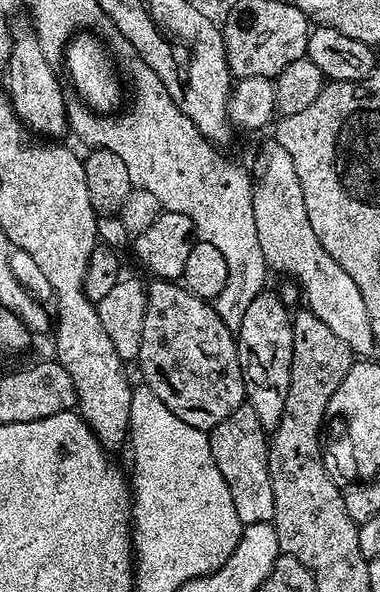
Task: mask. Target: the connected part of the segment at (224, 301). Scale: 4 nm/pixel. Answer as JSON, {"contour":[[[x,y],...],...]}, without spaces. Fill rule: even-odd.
{"contour":[[[117,42],[114,55],[126,76],[126,83],[132,86],[132,115],[113,114],[109,117],[104,113],[73,114],[70,127],[80,134],[85,148],[95,149],[105,147],[110,153],[118,153],[126,169],[130,173],[130,181],[135,189],[146,189],[146,193],[154,193],[158,197],[161,208],[174,213],[186,213],[193,222],[194,233],[199,242],[217,246],[226,262],[226,284],[213,300],[213,307],[233,333],[240,330],[242,319],[251,302],[258,293],[265,290],[268,266],[258,242],[258,231],[254,222],[254,197],[252,196],[252,177],[247,166],[239,167],[232,159],[223,159],[217,148],[205,139],[204,134],[174,105],[170,93],[166,93],[166,85],[158,81],[158,73],[142,62],[136,50],[129,43]]]}

